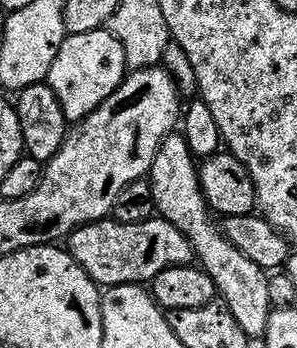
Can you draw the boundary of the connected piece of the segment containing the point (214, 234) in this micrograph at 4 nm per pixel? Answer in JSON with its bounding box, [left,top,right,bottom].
[151,134,269,326]

